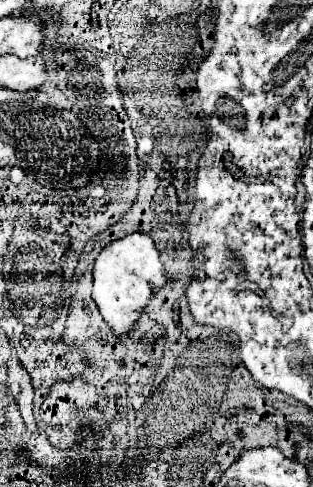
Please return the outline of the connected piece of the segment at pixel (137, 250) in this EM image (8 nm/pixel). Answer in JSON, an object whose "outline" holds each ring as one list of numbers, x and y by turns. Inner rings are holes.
{"outline":[[128,234,122,240,108,244,100,256,96,258,94,266,94,292,92,298,102,314,102,318,110,324,114,336,118,340,128,338,134,330,140,314,150,304,154,288,164,286,166,272,160,262,160,254,148,234]]}

